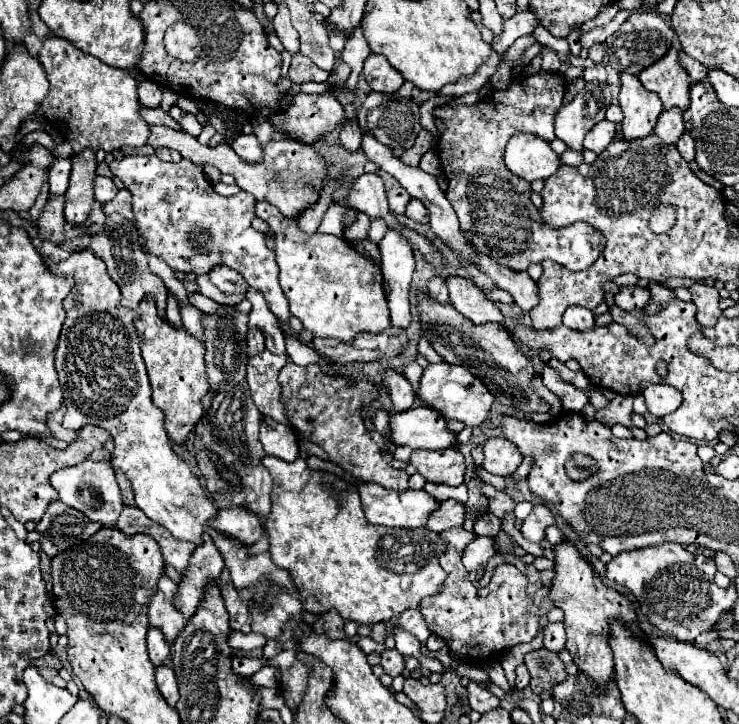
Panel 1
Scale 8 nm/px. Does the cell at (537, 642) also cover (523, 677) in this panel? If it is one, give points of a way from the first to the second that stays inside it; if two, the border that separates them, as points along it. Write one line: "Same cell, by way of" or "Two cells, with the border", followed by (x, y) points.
Two cells, with the border (516, 689), (515, 669), (519, 665), (524, 664)

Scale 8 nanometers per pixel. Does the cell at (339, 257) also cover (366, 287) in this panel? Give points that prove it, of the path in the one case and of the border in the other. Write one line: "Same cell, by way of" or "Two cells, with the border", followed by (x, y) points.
Same cell, by way of (359, 292)

